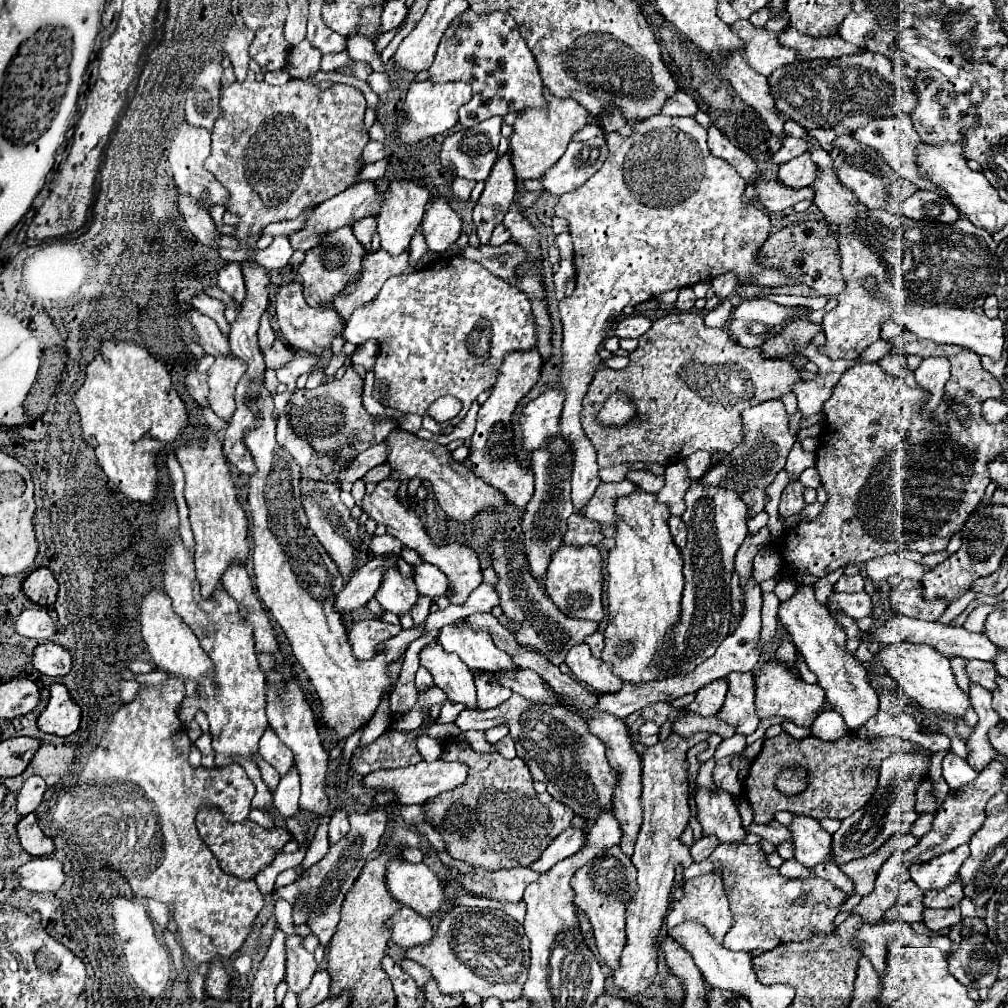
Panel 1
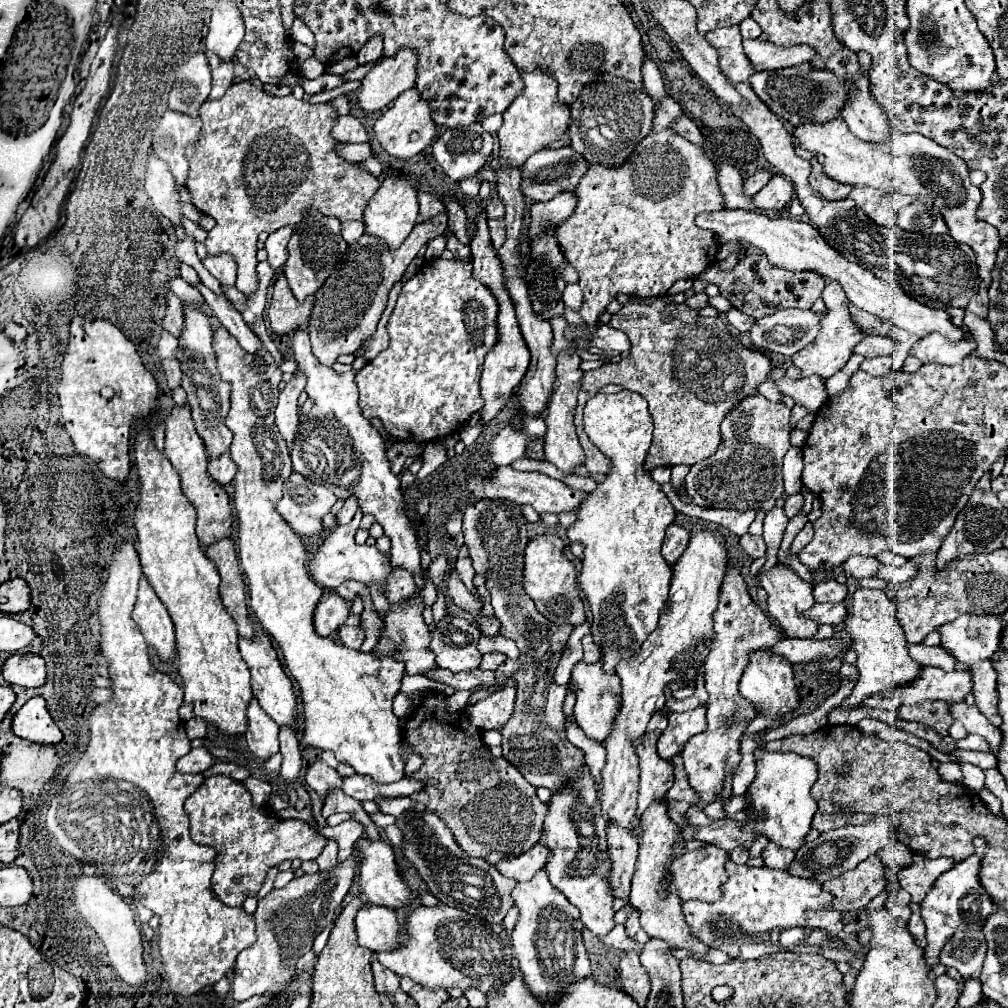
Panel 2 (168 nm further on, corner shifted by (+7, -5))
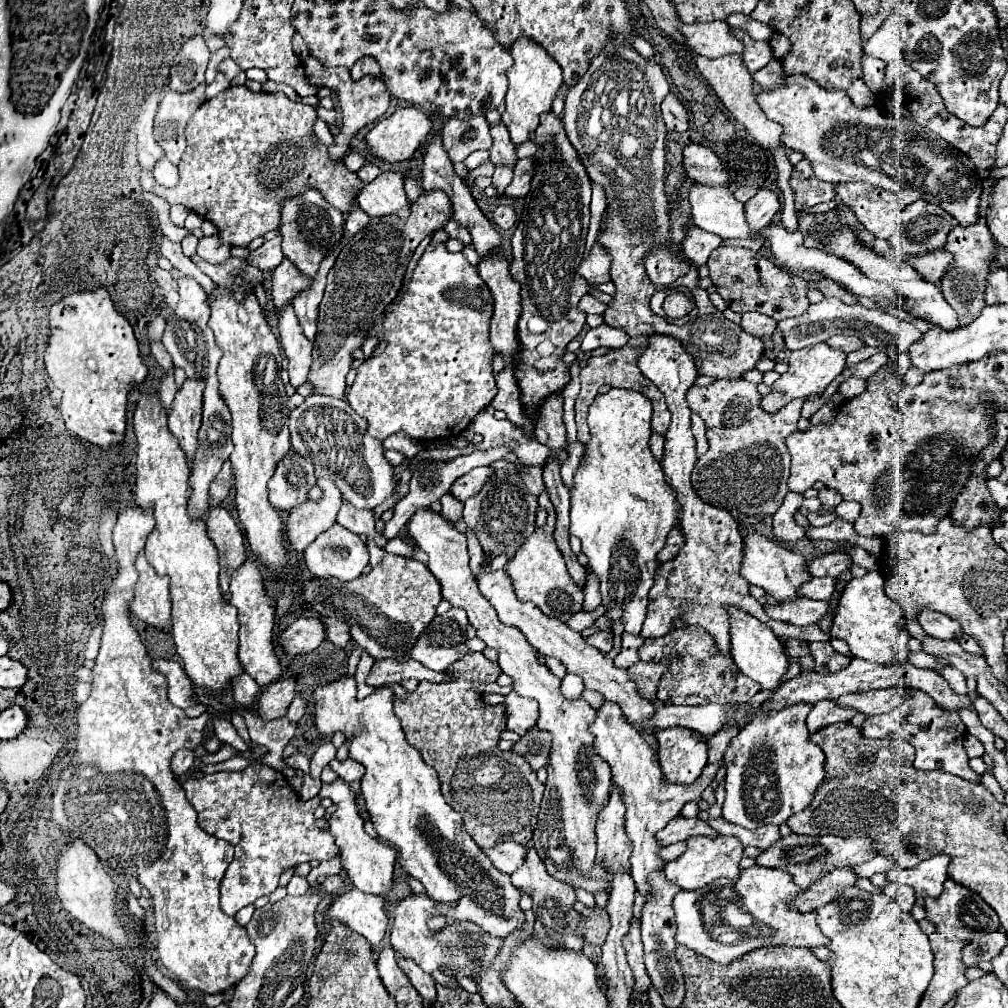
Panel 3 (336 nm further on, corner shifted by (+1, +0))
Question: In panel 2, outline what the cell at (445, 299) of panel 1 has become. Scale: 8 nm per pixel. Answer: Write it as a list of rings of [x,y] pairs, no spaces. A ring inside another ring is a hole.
[[[436,258],[436,260],[428,260],[404,286],[402,292],[398,296],[396,308],[388,320],[388,334],[390,334],[390,346],[388,350],[380,352],[374,360],[370,360],[358,374],[356,374],[356,384],[360,390],[360,408],[364,412],[366,418],[380,418],[382,428],[392,434],[396,440],[410,440],[410,442],[430,442],[430,440],[444,440],[448,434],[454,434],[458,430],[464,428],[466,420],[478,412],[484,406],[484,400],[480,396],[480,372],[482,372],[482,364],[484,364],[484,356],[488,354],[488,350],[496,344],[498,338],[498,328],[496,328],[496,316],[498,316],[498,302],[492,296],[492,292],[488,292],[484,288],[484,284],[476,282],[472,278],[472,264],[470,262],[452,262],[452,260],[444,260],[444,258]]]

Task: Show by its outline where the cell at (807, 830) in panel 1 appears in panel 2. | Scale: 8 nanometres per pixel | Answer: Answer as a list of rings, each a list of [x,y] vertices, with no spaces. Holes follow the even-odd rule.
[[[760,734],[754,736],[754,740],[758,742],[758,748],[754,750],[756,778],[744,792],[746,804],[742,812],[746,820],[742,822],[742,830],[756,832],[784,848],[796,850],[800,848],[800,844],[804,844],[818,806],[810,794],[810,788],[818,780],[818,768],[816,762],[808,756],[800,756],[794,752],[768,752],[760,738]]]

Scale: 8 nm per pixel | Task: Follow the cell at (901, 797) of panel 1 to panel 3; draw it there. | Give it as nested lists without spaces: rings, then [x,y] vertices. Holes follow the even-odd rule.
[[[788,835],[782,837],[780,843],[776,843],[774,847],[770,847],[768,851],[760,853],[756,857],[758,865],[764,867],[778,867],[786,873],[790,873],[794,877],[794,881],[806,889],[810,885],[814,885],[818,879],[822,879],[822,875],[828,875],[834,869],[842,869],[842,867],[856,867],[864,861],[870,861],[872,857],[876,857],[874,851],[874,843],[872,839],[842,839],[842,837],[834,837],[834,835],[820,835],[820,837],[810,837],[810,835]]]

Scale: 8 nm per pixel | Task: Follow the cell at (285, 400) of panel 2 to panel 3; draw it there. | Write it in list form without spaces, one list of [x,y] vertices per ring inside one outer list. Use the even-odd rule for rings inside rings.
[[[286,305],[278,313],[278,327],[280,327],[280,343],[284,347],[286,357],[290,359],[290,365],[288,365],[290,385],[298,389],[298,385],[306,383],[306,375],[310,371],[312,343],[304,337],[292,305]]]

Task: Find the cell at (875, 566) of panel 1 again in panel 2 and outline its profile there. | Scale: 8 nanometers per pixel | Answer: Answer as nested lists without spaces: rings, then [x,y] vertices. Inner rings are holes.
[[[850,556],[846,562],[842,562],[842,572],[848,576],[854,576],[856,580],[866,578],[866,576],[876,576],[878,570],[878,560],[872,556]]]

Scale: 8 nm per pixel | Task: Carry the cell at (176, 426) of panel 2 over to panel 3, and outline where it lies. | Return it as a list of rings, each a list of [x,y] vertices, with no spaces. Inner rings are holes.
[[[186,379],[182,389],[174,397],[170,419],[168,419],[170,433],[178,439],[182,451],[188,457],[188,463],[194,457],[194,451],[198,451],[198,429],[200,429],[200,419],[202,419],[202,391],[204,391],[202,381]]]

